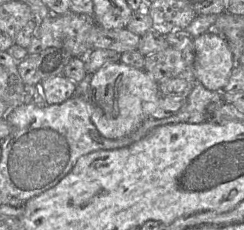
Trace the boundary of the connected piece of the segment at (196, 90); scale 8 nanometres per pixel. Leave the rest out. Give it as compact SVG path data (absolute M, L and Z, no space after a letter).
M196 82L187 97L185 106L170 117L158 119L158 127L178 123L199 124L207 121L208 105L223 101L222 94L221 91L208 90L201 83Z

